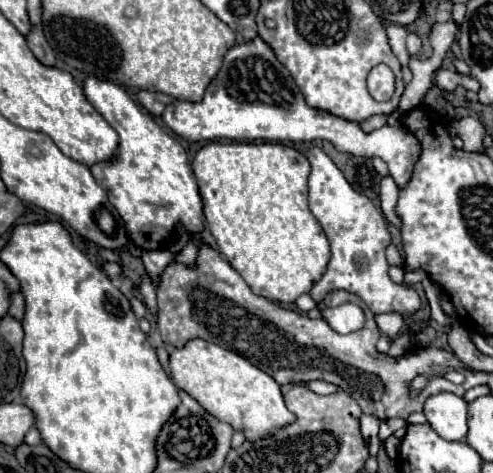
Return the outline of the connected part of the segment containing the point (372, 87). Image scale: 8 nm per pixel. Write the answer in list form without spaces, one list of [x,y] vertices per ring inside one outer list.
[[[375,66],[369,72],[367,78],[367,86],[369,86],[369,94],[375,100],[389,100],[393,96],[393,86],[395,86],[395,78],[393,72],[389,70],[389,66]]]

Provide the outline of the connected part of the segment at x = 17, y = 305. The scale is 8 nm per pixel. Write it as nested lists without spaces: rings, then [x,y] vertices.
[[[13,294],[9,314],[17,320],[23,320],[23,316],[25,316],[25,298],[23,298],[23,294]]]

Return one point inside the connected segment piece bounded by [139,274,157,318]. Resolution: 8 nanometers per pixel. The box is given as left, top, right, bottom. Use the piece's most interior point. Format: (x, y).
(147, 291)

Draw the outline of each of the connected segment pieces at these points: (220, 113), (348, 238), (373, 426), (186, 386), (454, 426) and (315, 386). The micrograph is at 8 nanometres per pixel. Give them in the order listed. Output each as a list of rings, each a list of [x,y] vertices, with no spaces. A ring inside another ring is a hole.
[[[255,38],[253,42],[245,42],[245,44],[237,44],[233,46],[223,60],[223,66],[219,70],[219,74],[215,76],[215,80],[209,84],[205,98],[201,102],[185,102],[185,100],[173,100],[165,112],[163,112],[163,122],[181,138],[189,140],[189,142],[201,142],[201,140],[239,140],[239,142],[247,142],[247,140],[267,140],[267,142],[311,142],[311,140],[329,140],[331,144],[335,144],[337,150],[353,154],[353,156],[379,156],[383,158],[383,162],[389,168],[389,174],[395,178],[397,186],[403,188],[413,172],[415,162],[421,156],[421,144],[419,140],[405,128],[405,126],[383,126],[381,130],[375,130],[373,134],[361,134],[361,130],[357,130],[355,122],[347,122],[343,118],[337,118],[329,112],[323,110],[315,110],[311,106],[305,104],[305,98],[301,94],[301,90],[295,86],[289,70],[285,70],[285,66],[281,66],[281,62],[275,58],[273,50],[261,40]]]
[[[311,146],[307,152],[307,160],[311,162],[309,210],[319,220],[331,244],[331,260],[327,272],[313,286],[311,298],[315,302],[321,302],[327,292],[335,288],[347,288],[347,292],[357,294],[375,314],[397,312],[403,318],[411,318],[421,308],[421,300],[413,286],[395,284],[387,274],[389,264],[385,260],[385,248],[389,246],[391,236],[385,216],[373,206],[373,202],[365,194],[359,194],[351,188],[343,172],[321,148]]]
[[[361,416],[361,434],[369,444],[369,454],[377,456],[379,452],[379,440],[377,440],[377,432],[379,432],[379,418],[377,416]]]
[[[195,338],[181,350],[175,348],[169,356],[169,364],[171,378],[177,388],[193,396],[217,420],[231,424],[233,430],[241,430],[249,442],[269,438],[273,436],[269,432],[295,422],[295,414],[289,412],[283,402],[279,384],[269,374],[231,350]]]
[[[451,392],[429,396],[423,414],[431,428],[445,440],[465,440],[467,434],[467,402]]]
[[[315,380],[315,382],[309,382],[309,384],[305,384],[311,392],[315,392],[315,394],[333,394],[333,392],[337,392],[339,388],[337,386],[333,386],[333,384],[329,384],[329,382],[321,382],[321,380]]]

